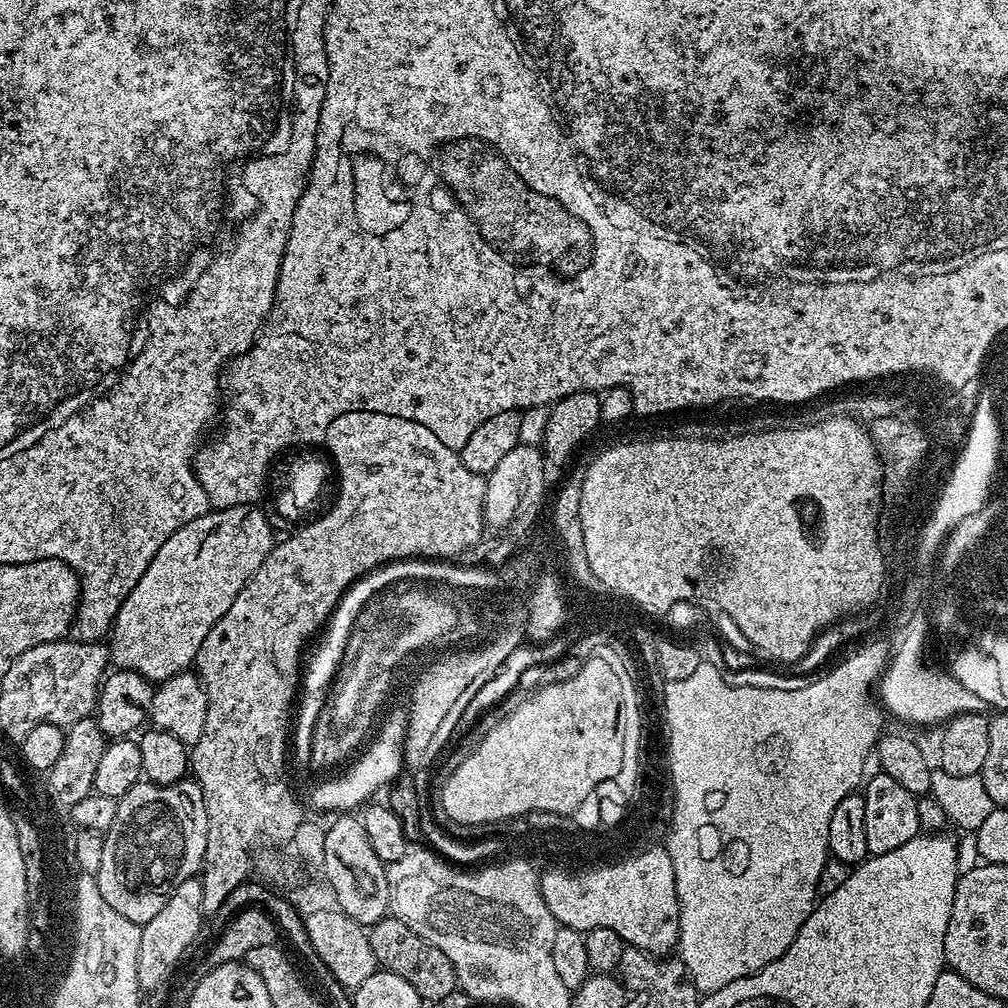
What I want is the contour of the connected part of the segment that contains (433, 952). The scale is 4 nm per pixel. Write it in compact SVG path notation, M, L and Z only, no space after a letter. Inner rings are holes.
M389 914L377 924L371 925L367 929L370 950L374 950L374 958L377 965L383 971L398 974L398 978L406 978L414 990L418 990L421 1000L433 1002L446 997L458 988L454 966L438 946L423 940L406 922L397 920L395 916Z

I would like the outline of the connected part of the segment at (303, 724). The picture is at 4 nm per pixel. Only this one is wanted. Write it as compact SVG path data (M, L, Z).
M412 557L409 560L395 560L376 568L363 576L362 579L356 580L344 592L343 597L329 616L328 623L325 624L317 640L313 643L302 668L301 686L298 690L292 732L292 758L293 761L296 760L296 766L300 771L304 772L311 767L314 726L320 712L322 712L322 708L328 701L332 683L343 660L346 644L348 644L349 637L355 626L355 620L357 620L363 605L368 600L387 591L390 588L388 586L392 584L412 582L412 572L416 572L416 562L421 564L423 559L423 557Z

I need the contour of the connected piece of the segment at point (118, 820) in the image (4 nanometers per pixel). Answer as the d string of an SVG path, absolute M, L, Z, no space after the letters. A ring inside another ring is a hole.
M185 778L173 784L139 782L116 801L117 812L112 824L103 833L101 864L95 875L98 888L106 902L123 917L143 926L166 906L168 895L182 882L199 873L208 845L208 819L202 786L194 778Z

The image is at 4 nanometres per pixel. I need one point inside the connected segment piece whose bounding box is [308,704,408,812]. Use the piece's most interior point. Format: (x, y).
(383, 762)

